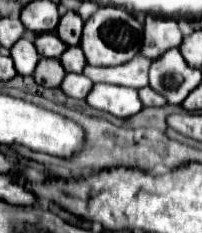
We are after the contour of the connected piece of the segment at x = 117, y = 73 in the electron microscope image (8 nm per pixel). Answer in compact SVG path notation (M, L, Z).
M137 55L129 63L123 63L117 67L87 65L83 75L87 75L93 83L113 83L113 85L141 89L141 87L149 85L149 65L151 65L151 61L147 57Z

